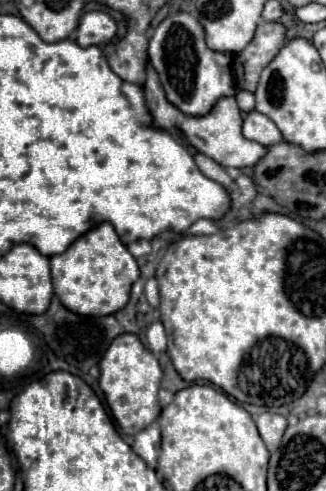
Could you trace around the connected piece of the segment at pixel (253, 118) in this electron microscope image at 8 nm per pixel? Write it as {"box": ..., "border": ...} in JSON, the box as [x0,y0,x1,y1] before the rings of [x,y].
{"box":[242,112,282,146],"border":[[[248,112],[244,116],[242,134],[244,134],[244,138],[254,140],[262,146],[272,146],[276,142],[282,142],[280,130],[274,126],[274,122],[270,118],[264,118],[260,112]]]}

